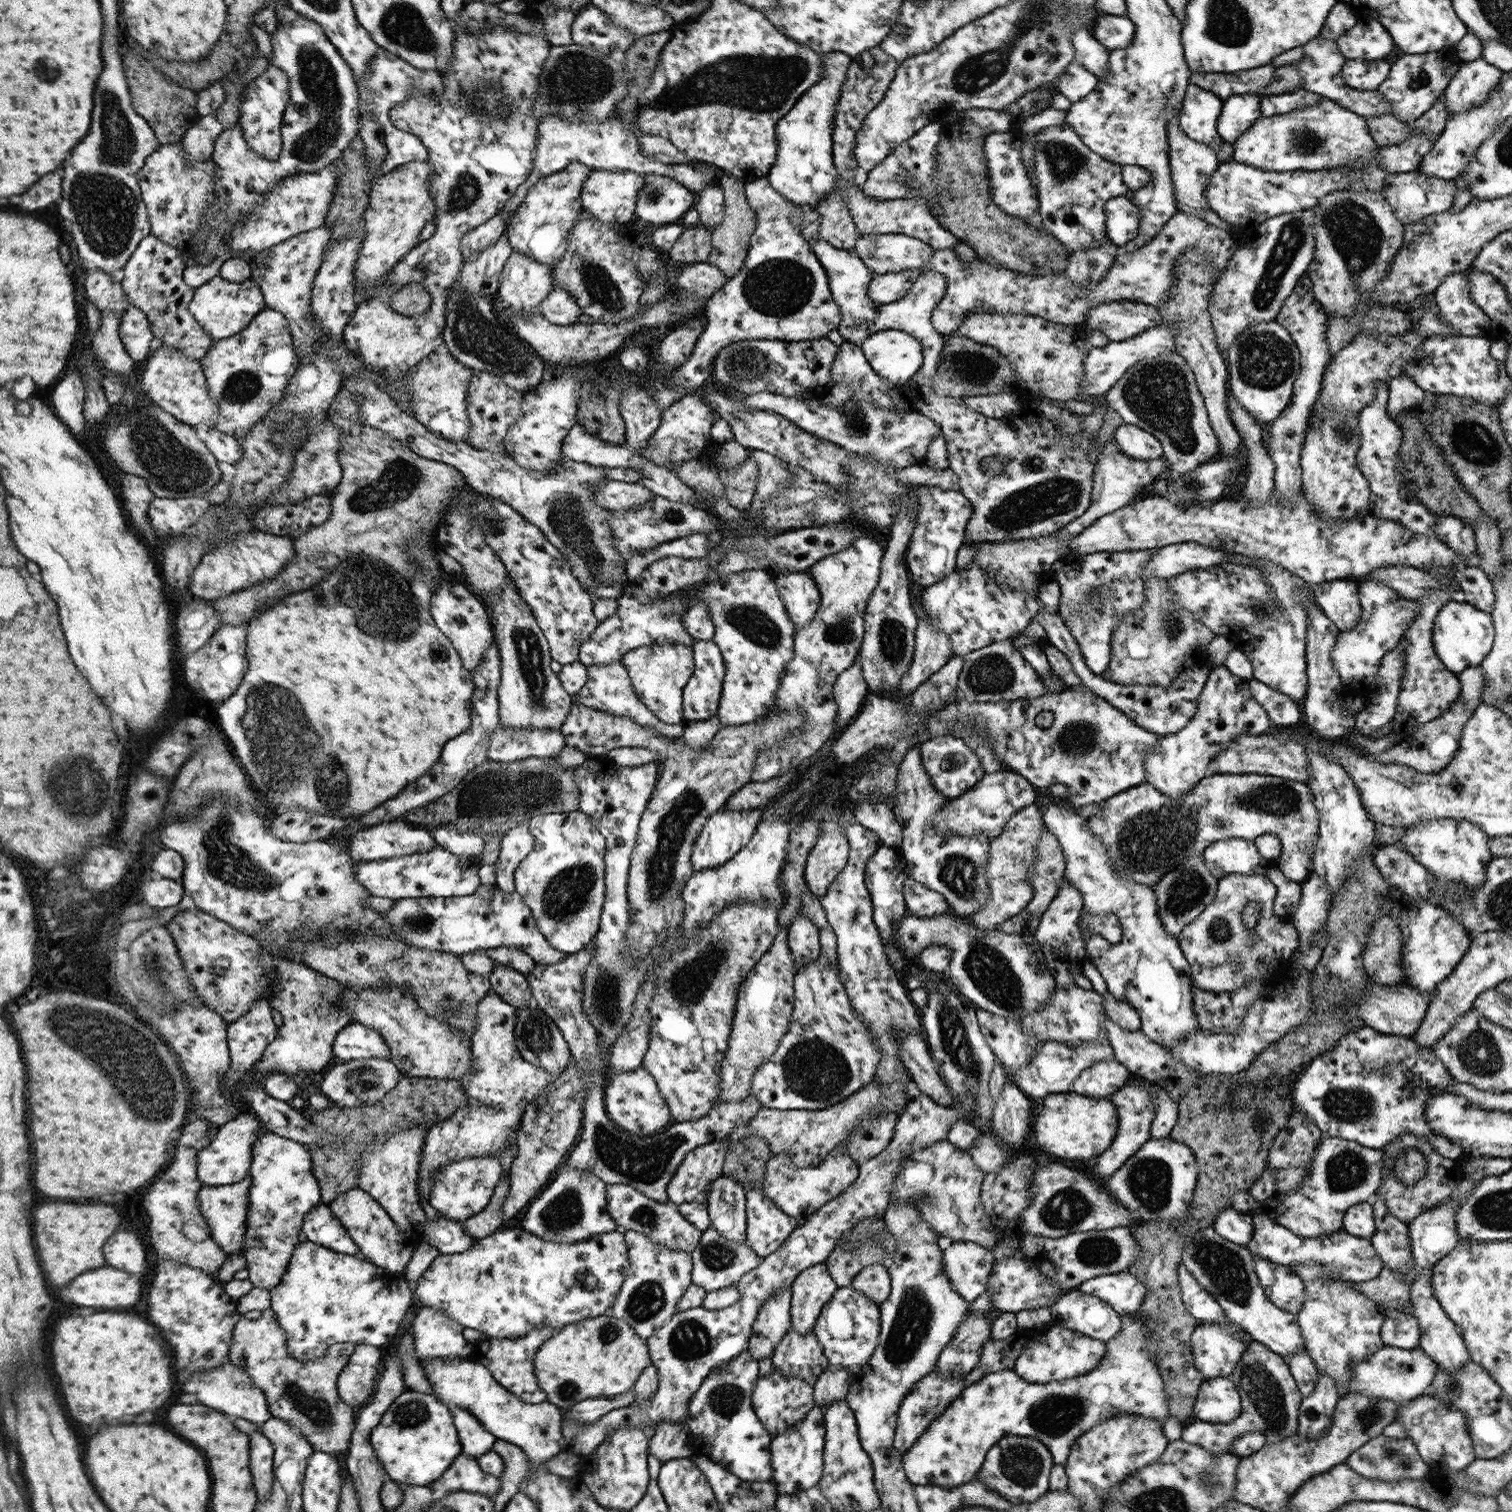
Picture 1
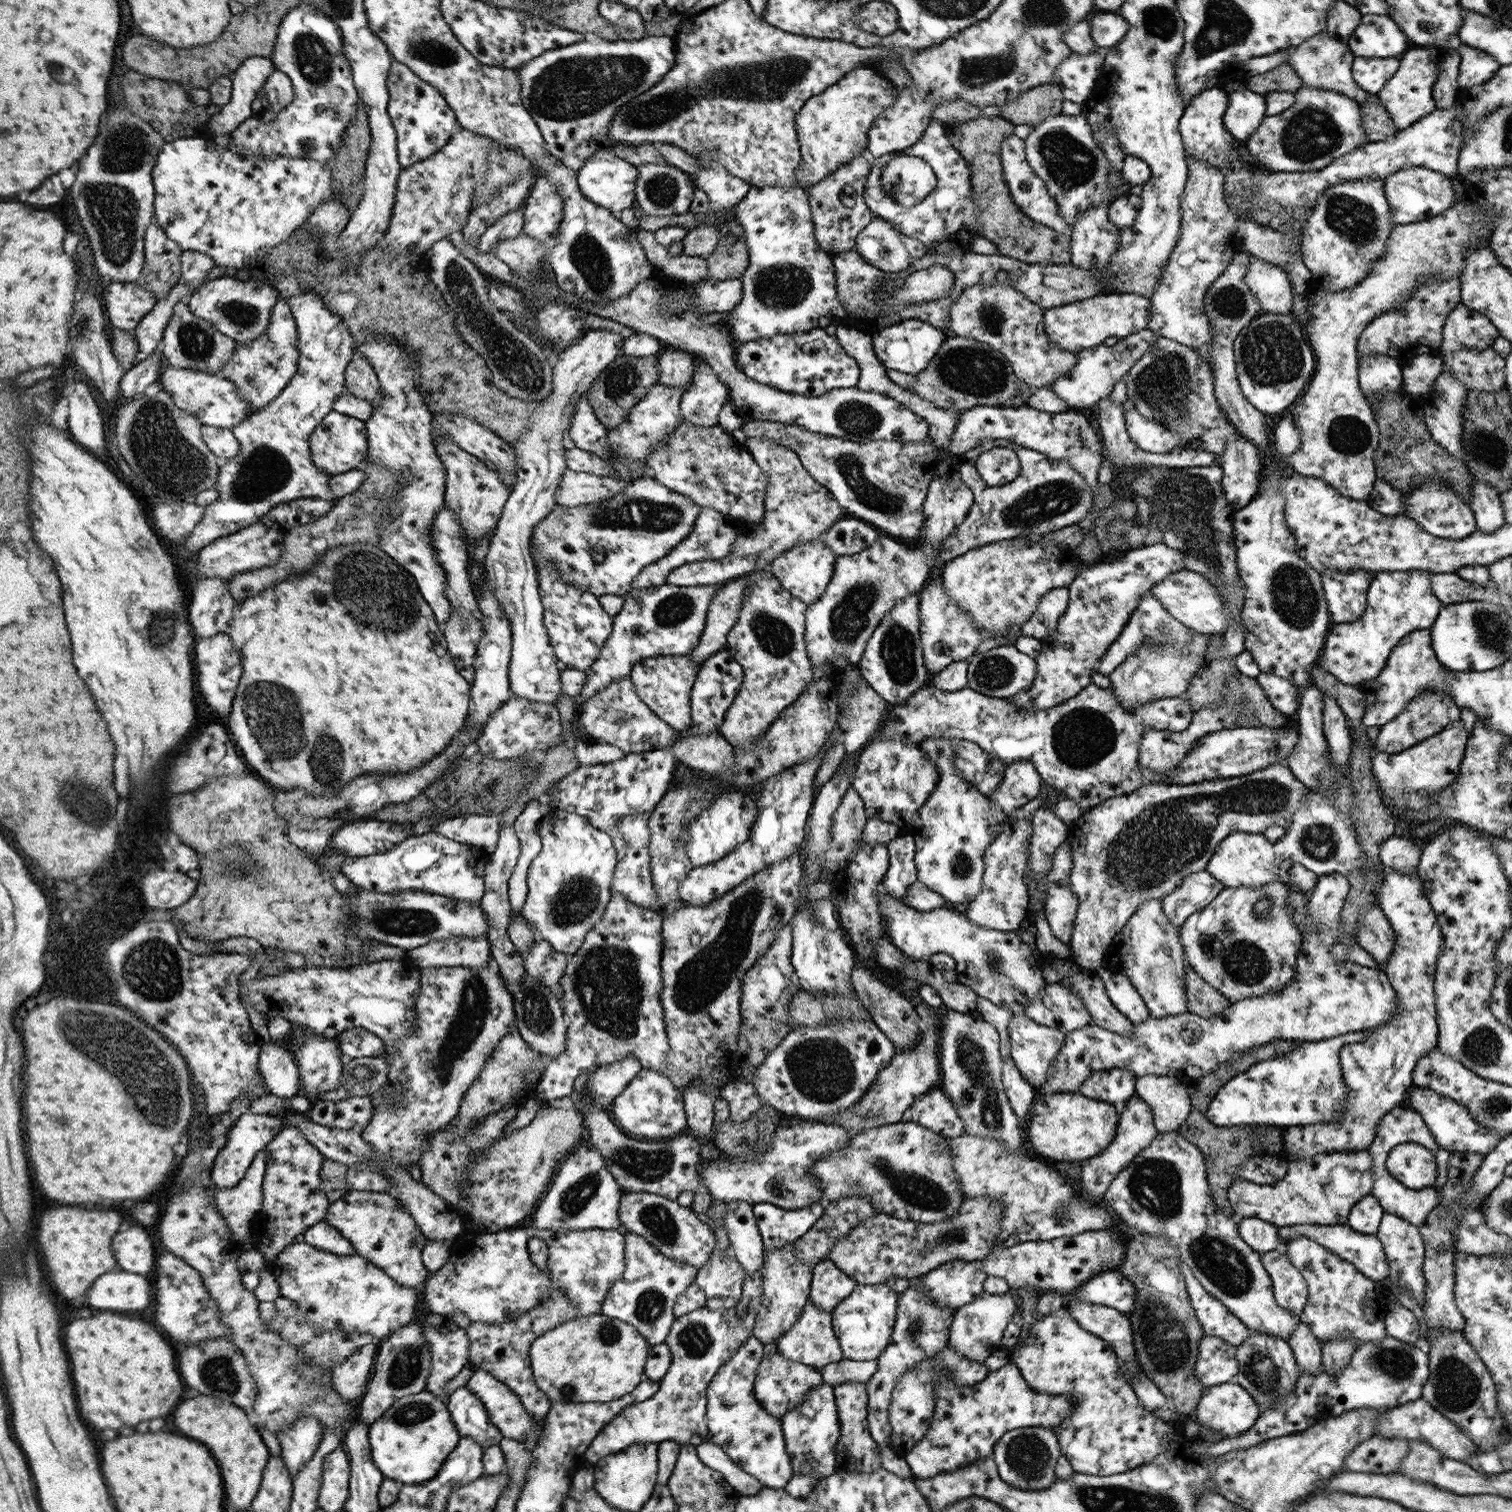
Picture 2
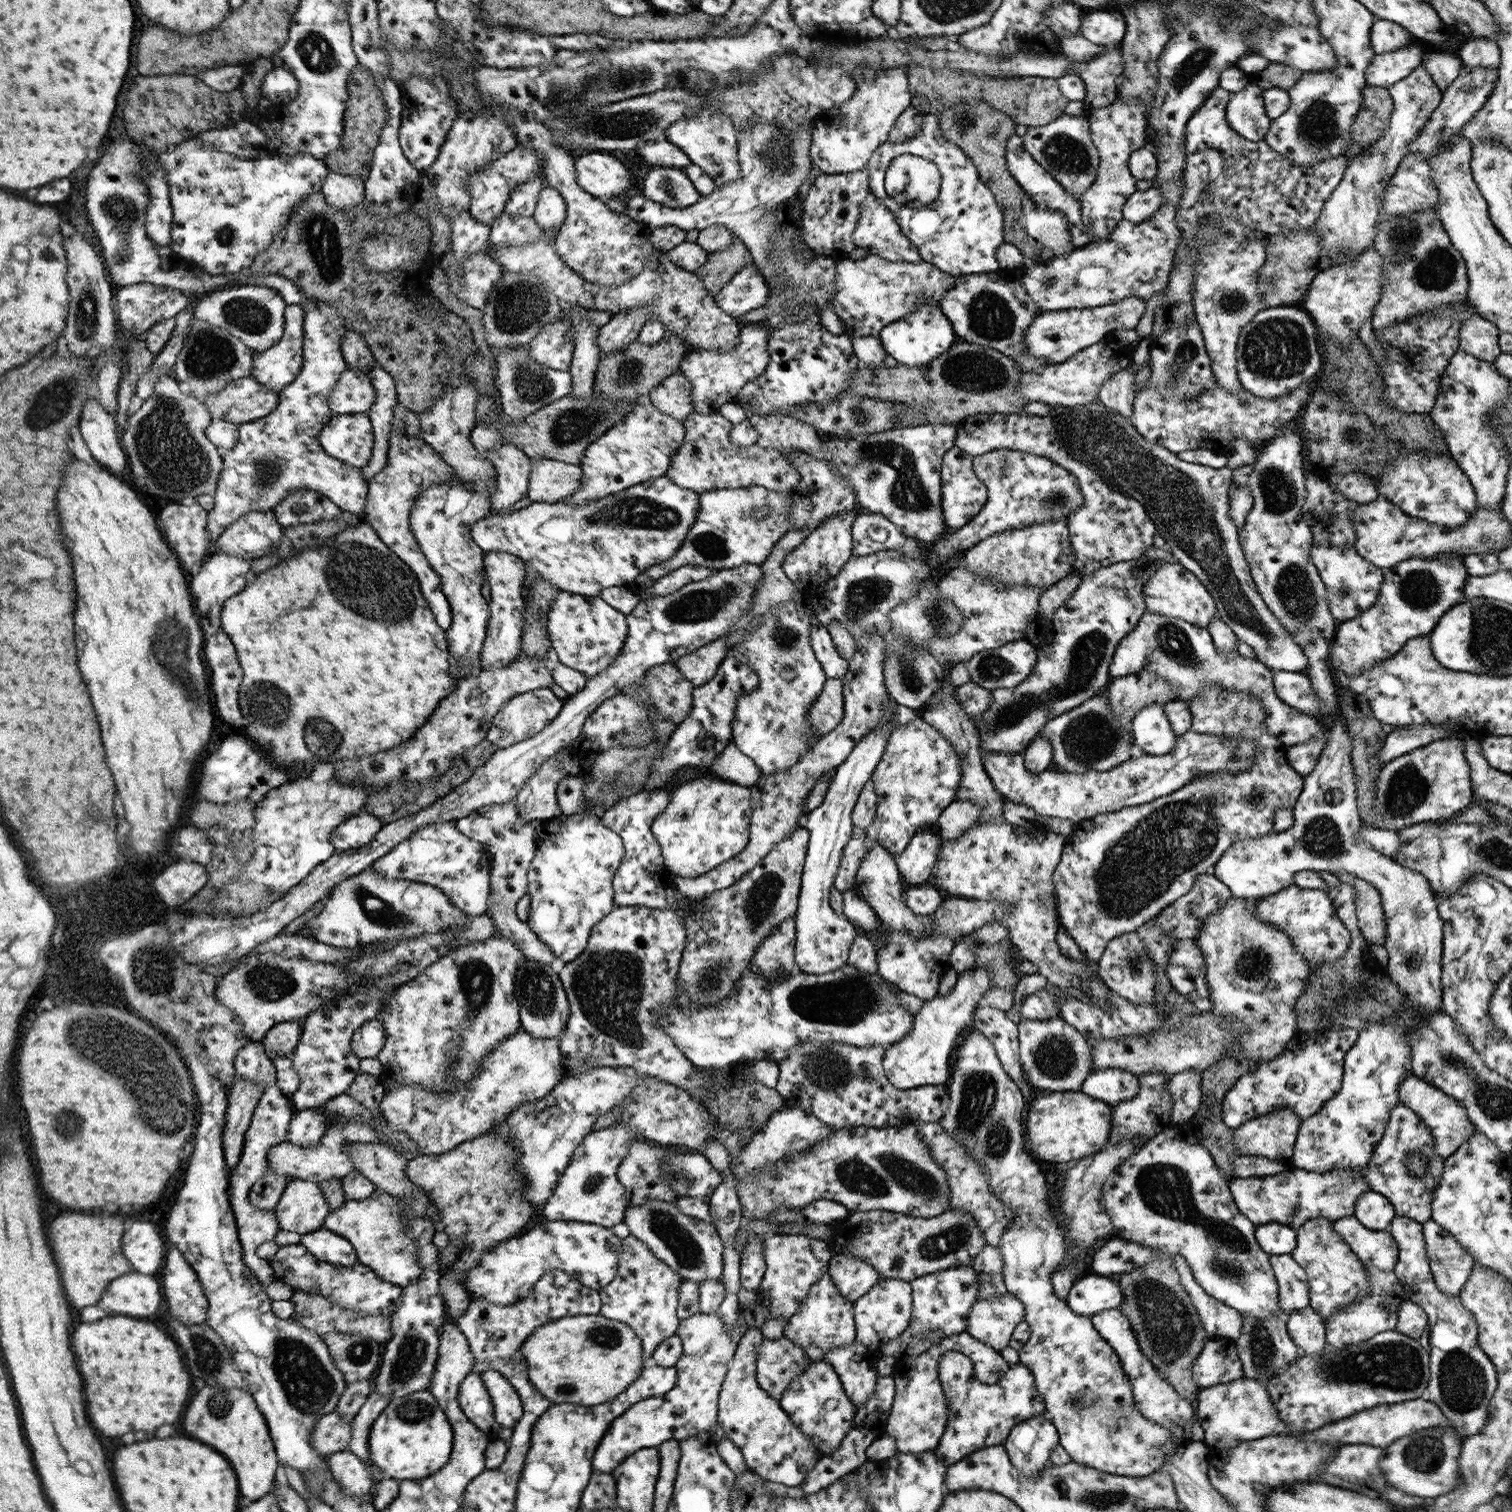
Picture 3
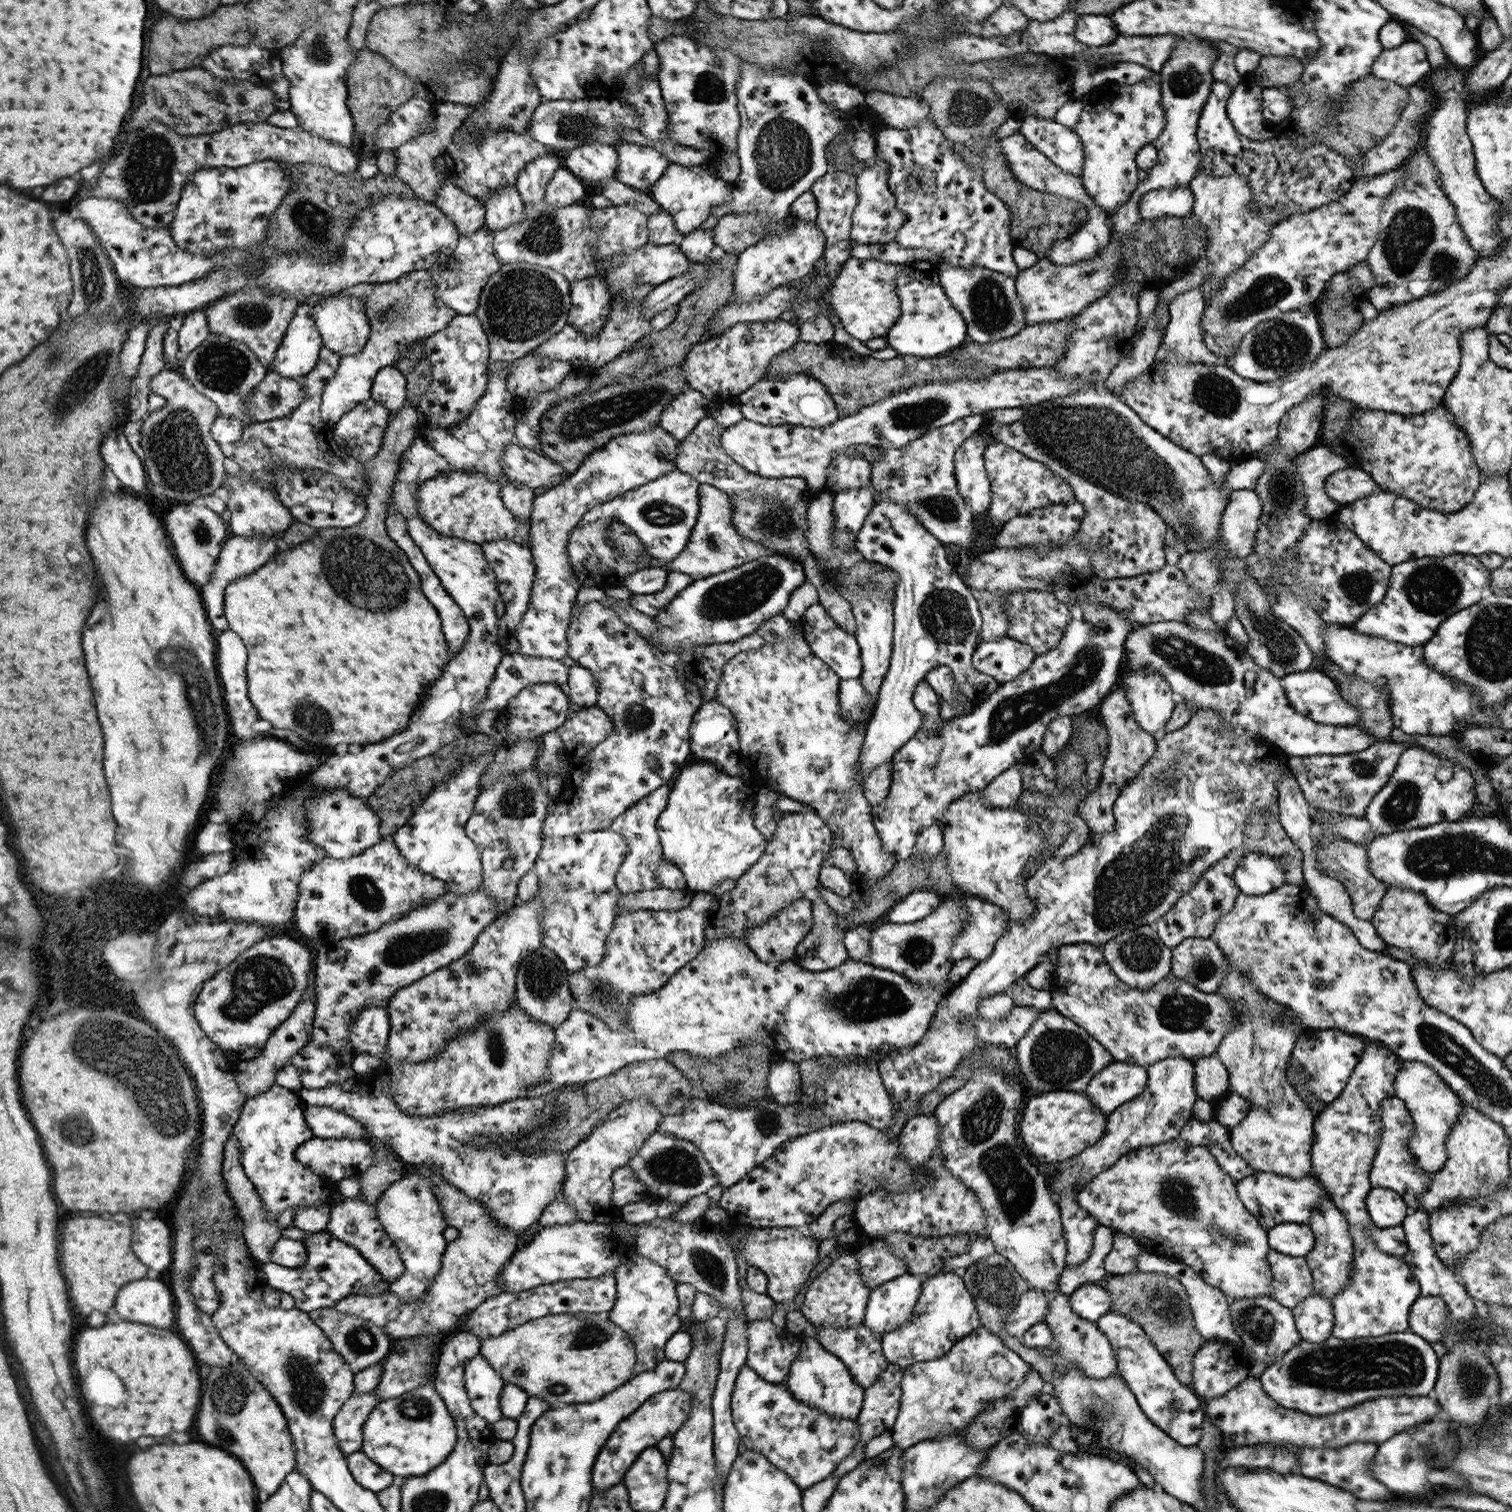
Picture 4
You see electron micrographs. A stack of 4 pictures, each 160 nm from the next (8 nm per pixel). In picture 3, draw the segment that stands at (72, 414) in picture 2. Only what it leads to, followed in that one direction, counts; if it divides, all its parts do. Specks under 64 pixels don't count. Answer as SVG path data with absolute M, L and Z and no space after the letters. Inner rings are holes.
M88 399L82 414L80 434L88 444L92 456L102 462L110 472L124 472L128 468L129 460L126 452L122 452L118 442L118 426L114 418L104 412L104 406L96 399Z

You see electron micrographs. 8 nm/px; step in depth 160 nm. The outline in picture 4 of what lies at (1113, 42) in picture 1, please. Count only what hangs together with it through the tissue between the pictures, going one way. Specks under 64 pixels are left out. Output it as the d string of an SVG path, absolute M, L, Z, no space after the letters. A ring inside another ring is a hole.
M1079 15L1076 17L1075 37L1088 47L1112 44L1120 34L1110 15Z

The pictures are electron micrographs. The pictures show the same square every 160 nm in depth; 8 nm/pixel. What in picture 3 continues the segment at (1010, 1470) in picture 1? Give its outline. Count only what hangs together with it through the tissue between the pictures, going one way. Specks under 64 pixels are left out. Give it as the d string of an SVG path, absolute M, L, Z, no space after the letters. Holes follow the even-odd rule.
M1046 1413L1020 1420L1003 1442L1013 1467L1024 1476L1036 1476L1049 1466L1052 1451L1058 1444L1057 1428Z

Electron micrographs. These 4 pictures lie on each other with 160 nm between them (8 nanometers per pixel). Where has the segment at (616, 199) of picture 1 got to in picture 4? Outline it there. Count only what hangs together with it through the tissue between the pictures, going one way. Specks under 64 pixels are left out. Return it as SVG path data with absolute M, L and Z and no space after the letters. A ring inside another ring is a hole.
M598 142L580 145L570 150L566 160L566 169L571 170L590 190L606 178L615 177L619 169L619 158L616 150L611 145Z

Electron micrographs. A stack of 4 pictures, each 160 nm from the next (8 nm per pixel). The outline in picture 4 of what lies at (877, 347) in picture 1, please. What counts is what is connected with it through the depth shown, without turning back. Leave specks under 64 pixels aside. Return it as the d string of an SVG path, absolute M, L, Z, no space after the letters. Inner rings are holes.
M926 260L910 261L896 281L896 292L901 300L901 313L885 334L886 342L898 355L938 357L959 350L968 342L967 324L948 300L939 281L938 267Z

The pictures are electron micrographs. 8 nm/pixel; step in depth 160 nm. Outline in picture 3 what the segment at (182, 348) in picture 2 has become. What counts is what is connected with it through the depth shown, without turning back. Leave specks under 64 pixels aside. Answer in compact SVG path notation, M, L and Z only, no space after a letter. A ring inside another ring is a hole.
M196 317L191 320L189 327L183 349L175 358L173 373L179 382L190 386L192 396L203 401L210 398L210 394L222 391L228 384L232 384L232 380L251 376L254 371L254 350L248 348L239 337Z

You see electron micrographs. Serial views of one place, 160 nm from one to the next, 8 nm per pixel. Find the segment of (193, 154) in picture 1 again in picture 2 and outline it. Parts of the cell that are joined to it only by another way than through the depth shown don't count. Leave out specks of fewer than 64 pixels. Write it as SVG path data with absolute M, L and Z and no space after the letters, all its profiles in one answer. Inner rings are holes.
M254 56L247 58L230 76L232 81L231 100L220 110L220 114L214 114L208 122L208 132L212 134L214 142L219 142L222 135L231 134L238 129L240 123L253 116L252 105L256 100L258 91L264 86L267 78L275 71L275 66L270 58Z

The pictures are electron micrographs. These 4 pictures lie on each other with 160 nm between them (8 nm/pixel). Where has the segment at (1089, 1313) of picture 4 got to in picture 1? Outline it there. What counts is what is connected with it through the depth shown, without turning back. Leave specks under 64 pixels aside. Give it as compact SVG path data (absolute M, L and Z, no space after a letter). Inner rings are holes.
M1130 1271L1103 1274L1082 1282L1076 1288L1107 1302L1123 1317L1135 1315L1147 1295L1147 1286Z

